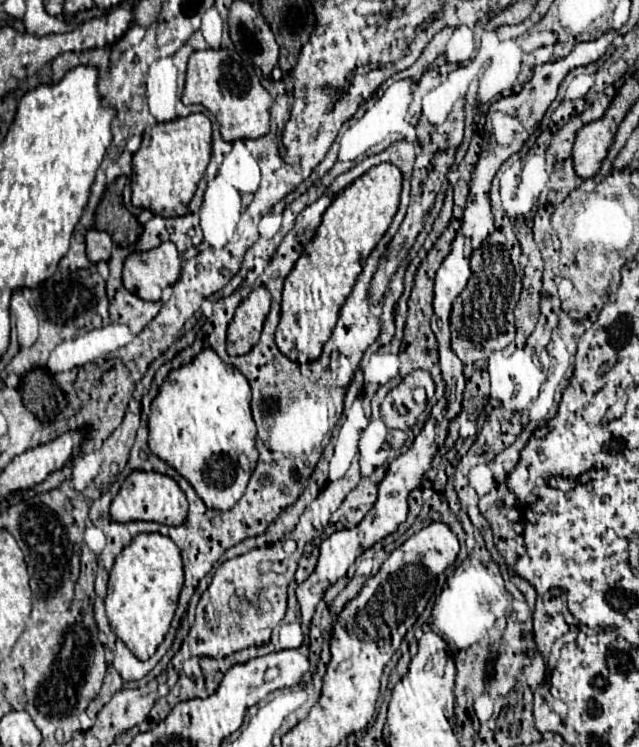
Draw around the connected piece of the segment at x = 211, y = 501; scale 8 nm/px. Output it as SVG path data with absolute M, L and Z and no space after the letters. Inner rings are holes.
M202 350L188 366L172 372L152 402L150 452L184 476L208 508L230 510L246 492L254 472L256 424L250 412L248 380L224 364L214 350Z

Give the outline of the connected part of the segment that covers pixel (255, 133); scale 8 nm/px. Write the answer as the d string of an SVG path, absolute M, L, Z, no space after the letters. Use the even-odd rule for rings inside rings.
M220 48L220 50L194 52L188 60L188 76L182 102L206 106L216 116L220 134L228 142L260 138L270 130L272 98L262 88L254 66L244 62L242 56L234 50Z

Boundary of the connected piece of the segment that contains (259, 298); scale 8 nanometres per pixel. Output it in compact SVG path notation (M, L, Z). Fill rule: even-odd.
M256 288L236 310L232 324L228 326L228 354L242 356L258 342L266 314L270 312L270 292Z

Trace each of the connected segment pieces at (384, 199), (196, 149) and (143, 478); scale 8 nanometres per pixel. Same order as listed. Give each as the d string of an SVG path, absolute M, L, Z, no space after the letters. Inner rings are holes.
M378 164L334 198L322 216L316 236L306 244L300 260L288 274L282 290L282 314L276 332L276 346L292 362L314 362L322 354L322 346L330 340L342 302L350 296L362 262L380 242L398 212L402 190L402 174L394 164Z
M190 114L168 124L154 124L144 132L142 146L132 158L132 204L162 218L186 214L210 158L212 124L204 114Z
M132 472L120 486L120 492L116 494L110 506L110 516L118 524L148 520L164 526L182 526L186 514L188 514L188 500L184 492L178 488L178 484L172 478L158 472Z

